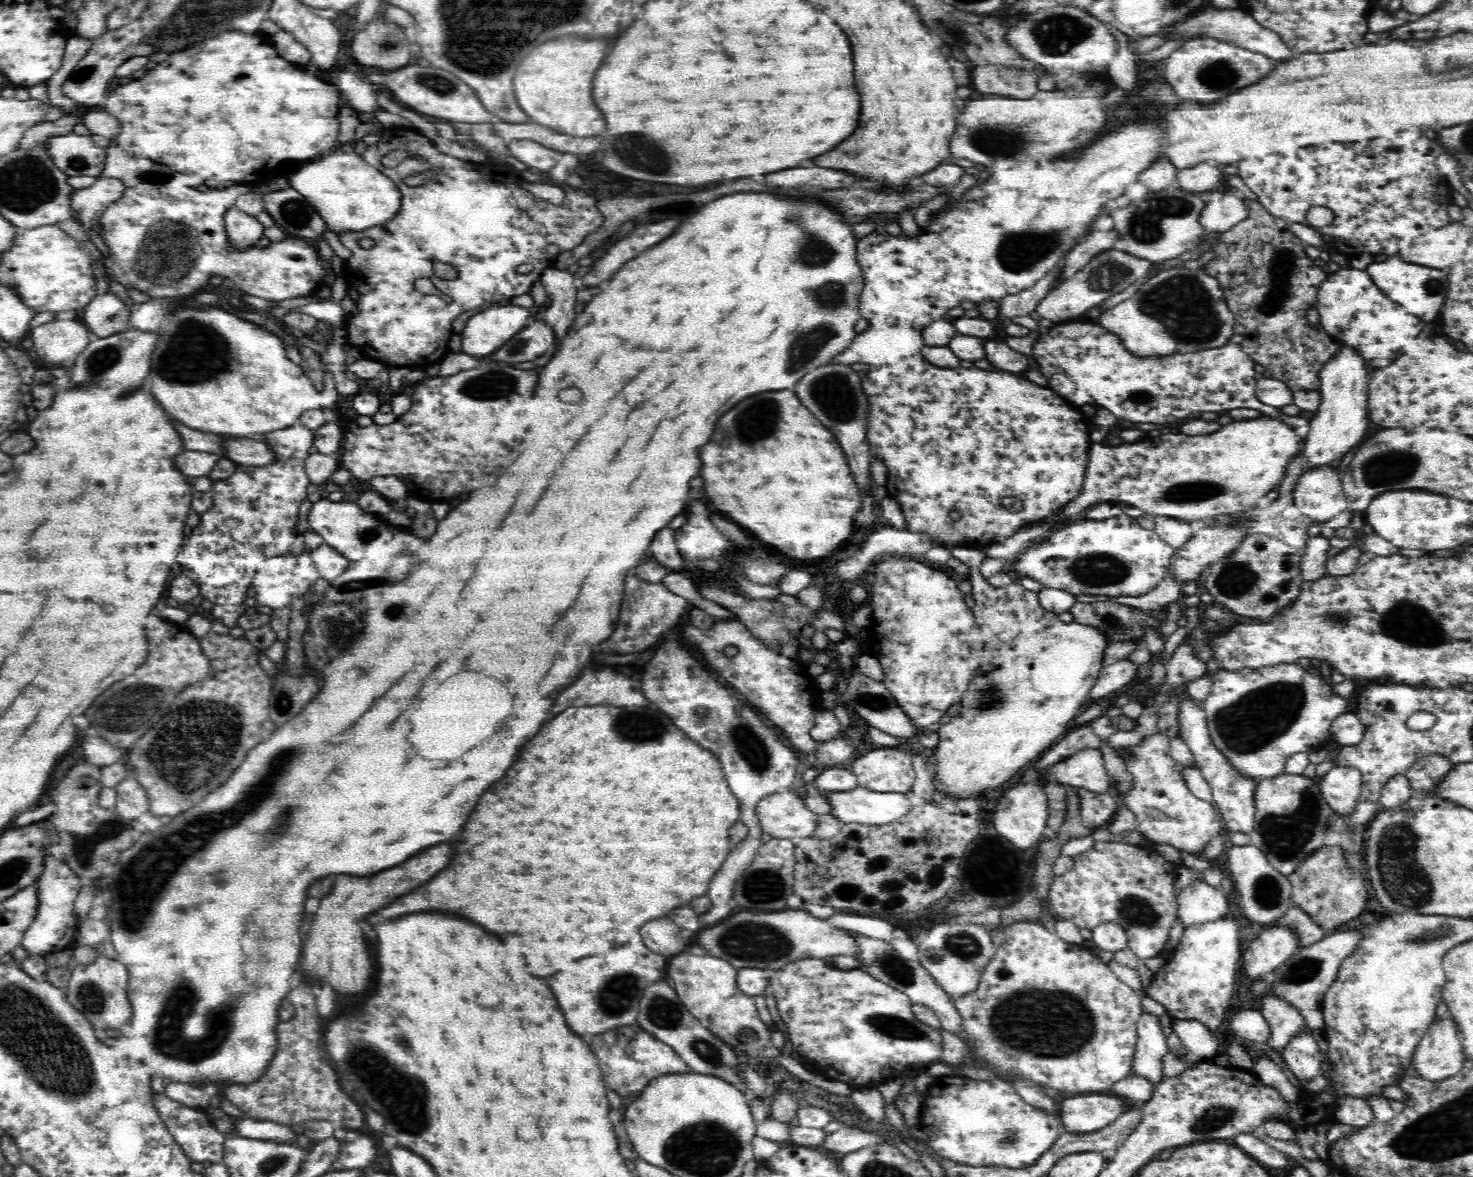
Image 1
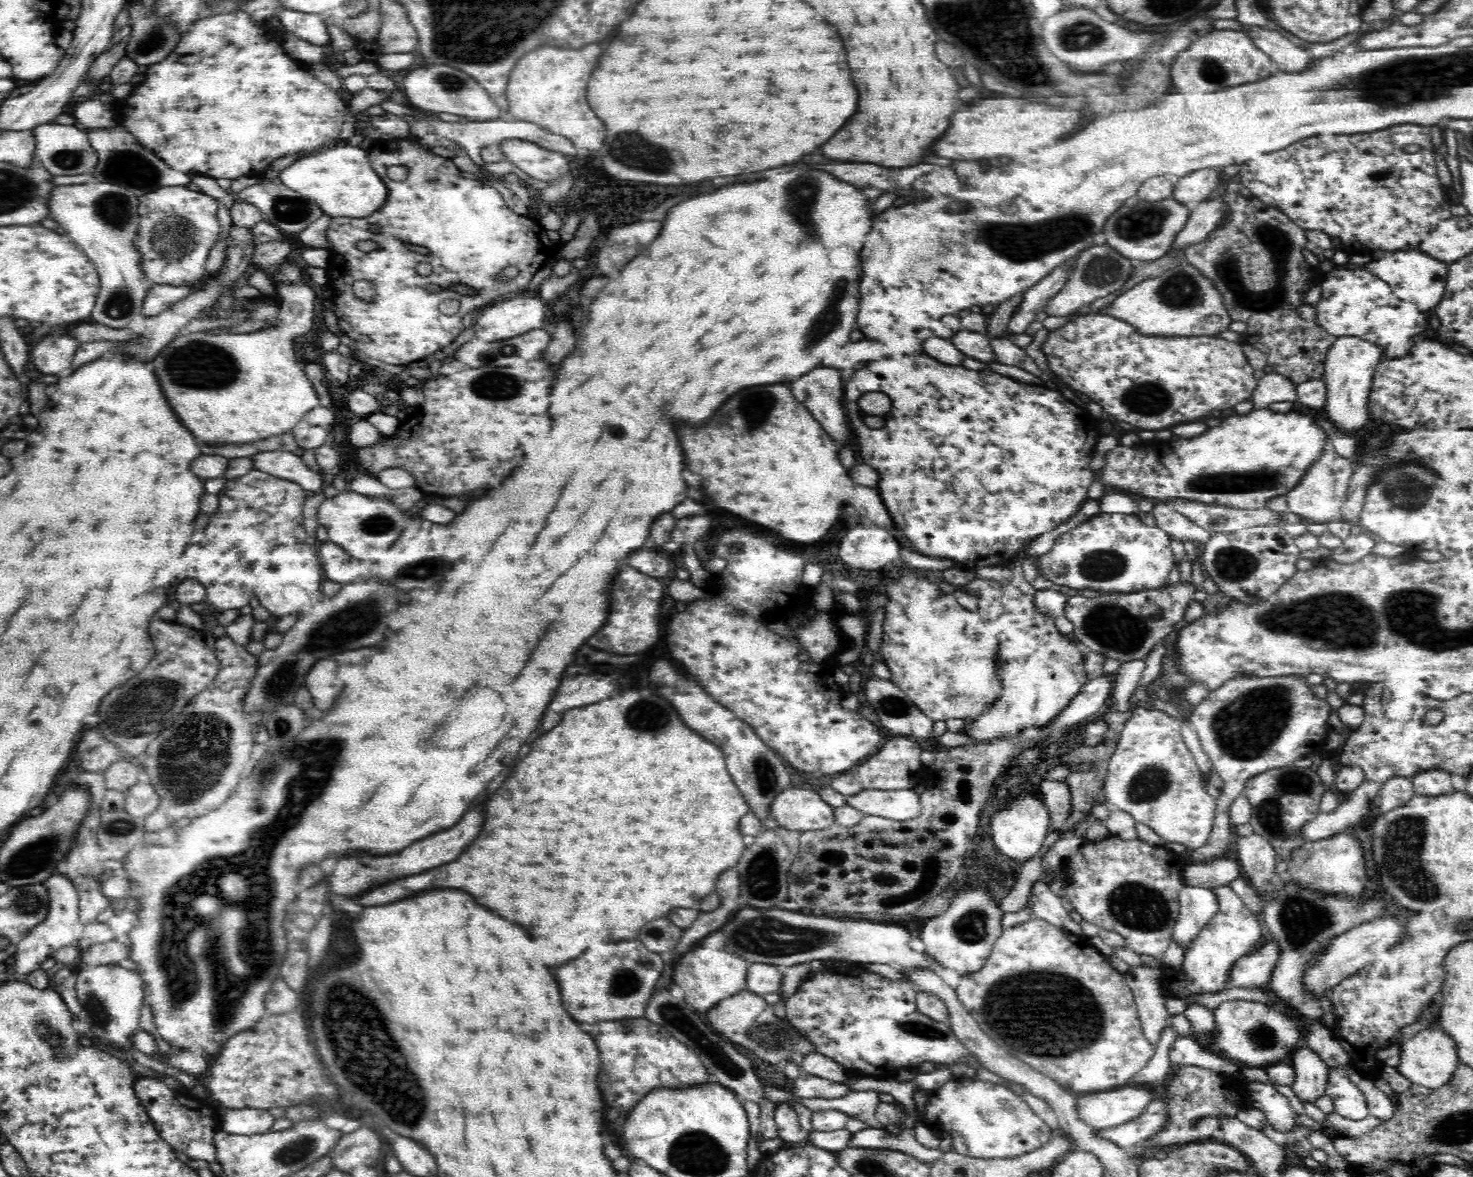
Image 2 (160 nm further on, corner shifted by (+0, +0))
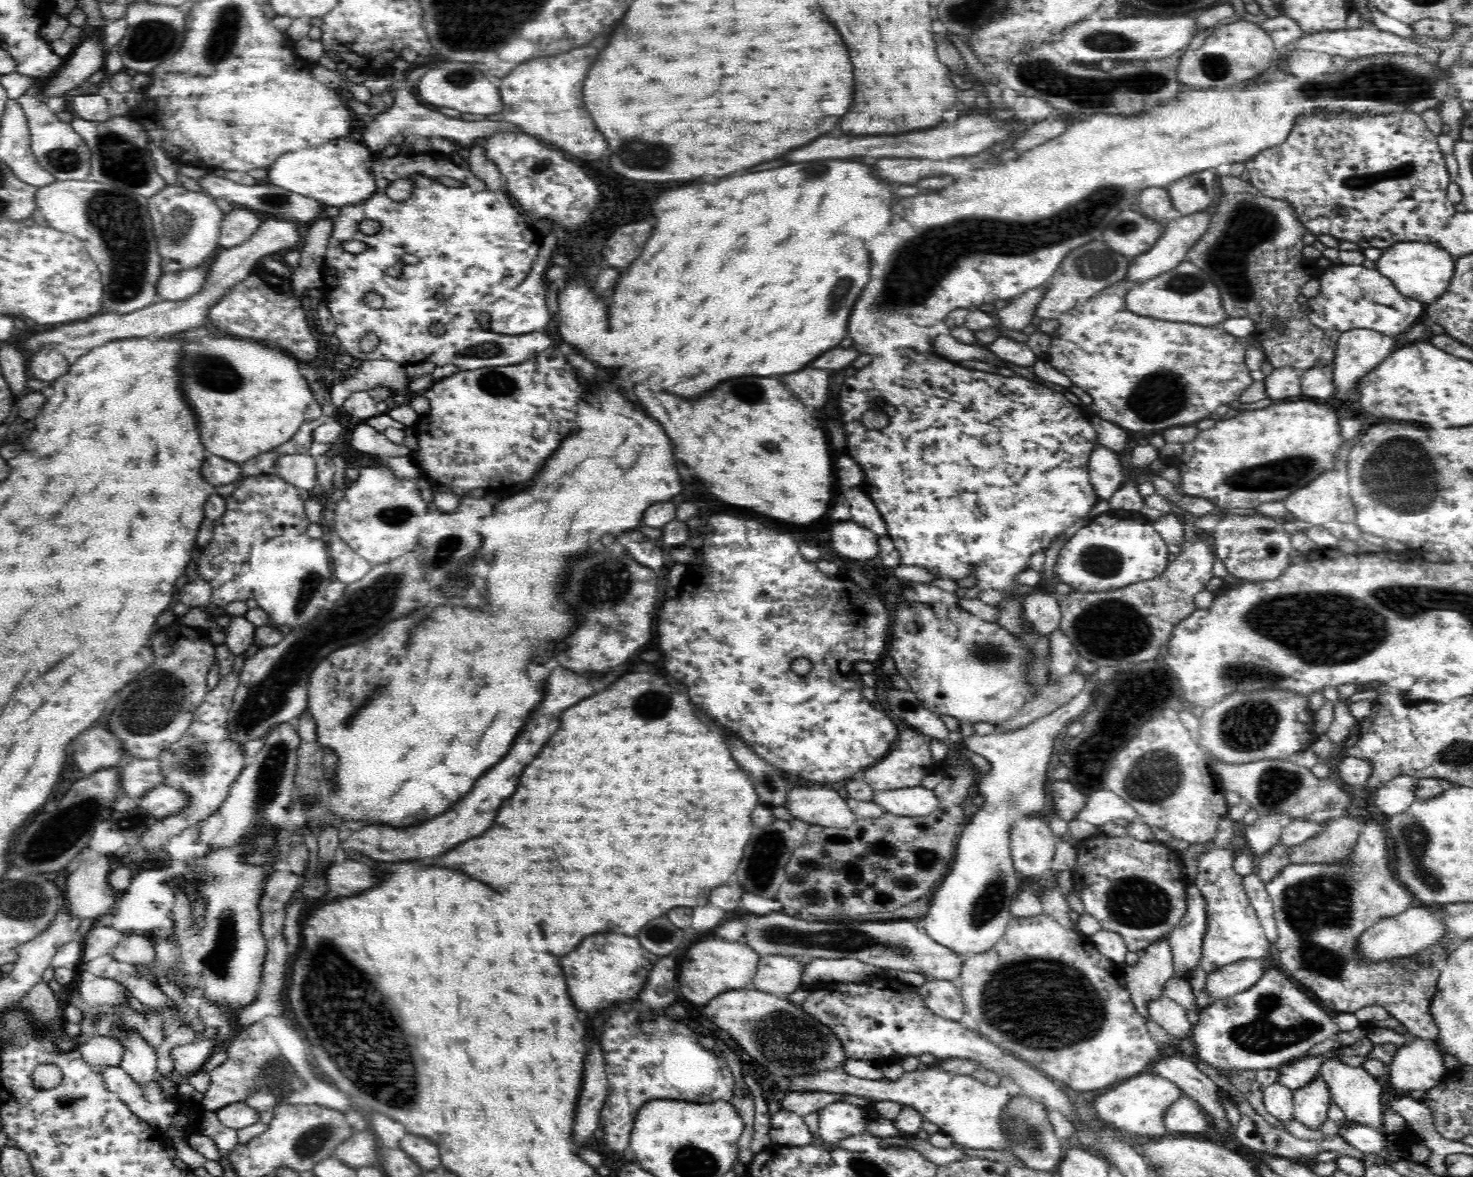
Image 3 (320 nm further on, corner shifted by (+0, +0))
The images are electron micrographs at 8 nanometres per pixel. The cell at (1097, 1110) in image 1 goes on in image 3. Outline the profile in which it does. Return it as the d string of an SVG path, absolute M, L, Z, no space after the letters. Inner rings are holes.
M1140 1073L1118 1083L1118 1086L1113 1086L1110 1092L1104 1092L1100 1098L1088 1100L1088 1103L1095 1112L1096 1118L1104 1121L1111 1128L1121 1132L1134 1132L1138 1136L1154 1140L1168 1135L1164 1125L1164 1112L1170 1108L1170 1104L1174 1104L1183 1095L1183 1090L1174 1082L1156 1073Z

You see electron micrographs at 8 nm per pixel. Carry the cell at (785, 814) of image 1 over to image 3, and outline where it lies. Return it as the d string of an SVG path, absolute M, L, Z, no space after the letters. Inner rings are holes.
M826 786L794 787L788 792L784 806L793 818L811 825L849 827L857 819L846 805L846 797Z

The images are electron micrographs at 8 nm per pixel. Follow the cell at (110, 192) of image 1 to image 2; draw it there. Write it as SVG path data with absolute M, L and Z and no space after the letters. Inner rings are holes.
M94 180L84 184L56 186L49 198L49 218L58 222L67 235L82 246L82 250L90 256L99 274L99 293L90 318L98 324L110 328L126 328L130 326L136 314L142 314L144 298L153 285L142 271L142 253L132 240L138 236L138 197L133 190L126 189L110 182L109 184Z

